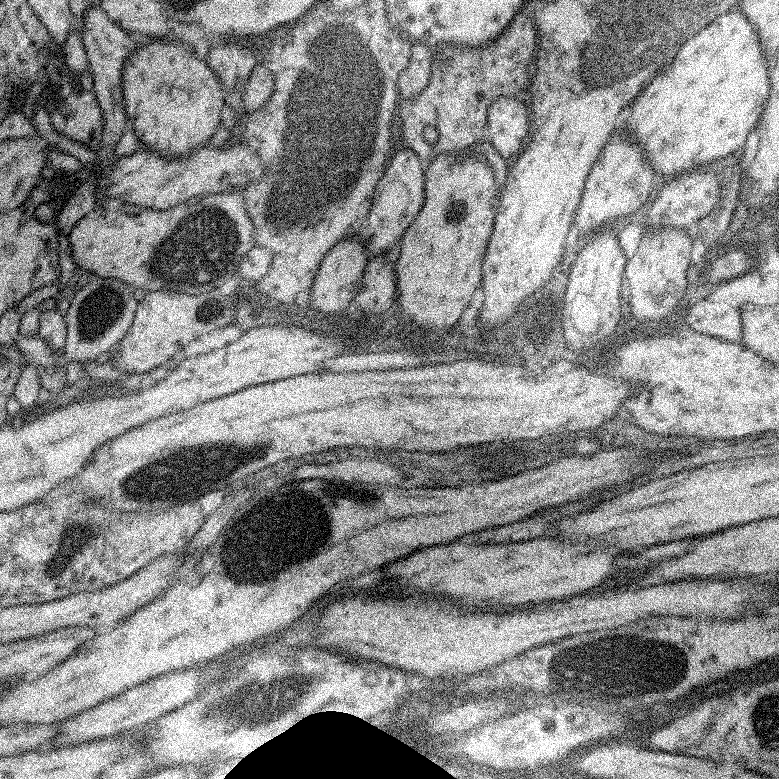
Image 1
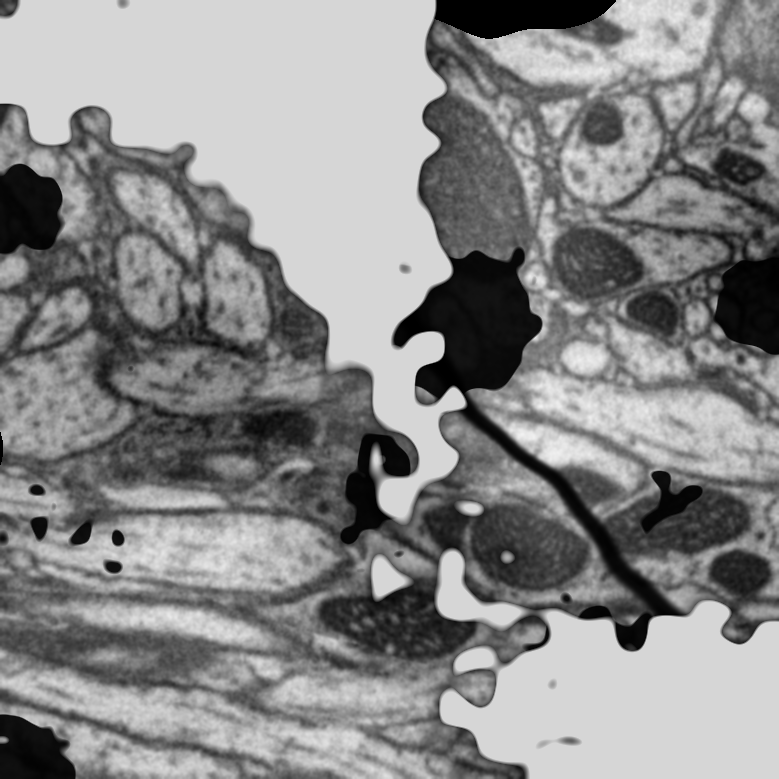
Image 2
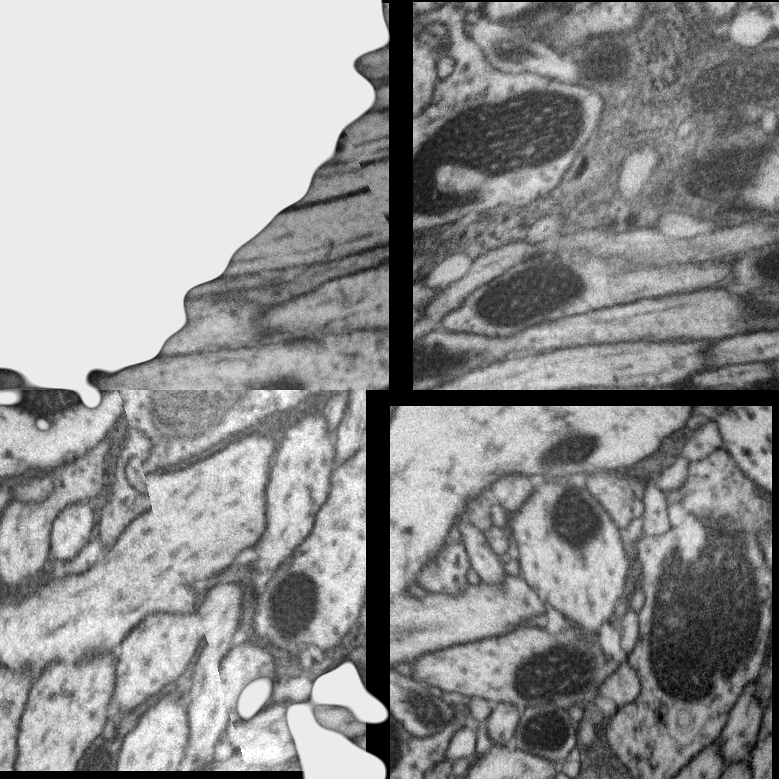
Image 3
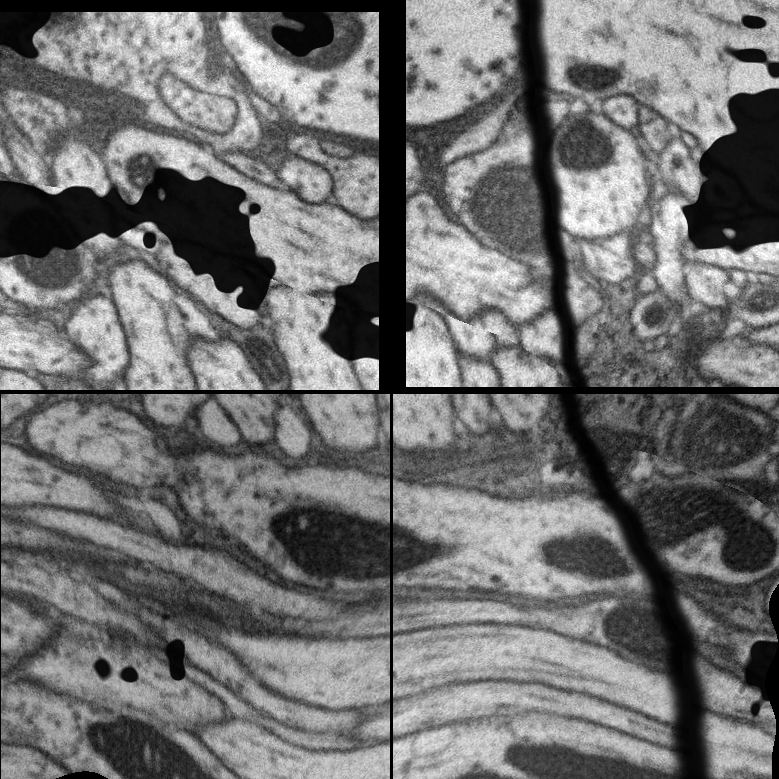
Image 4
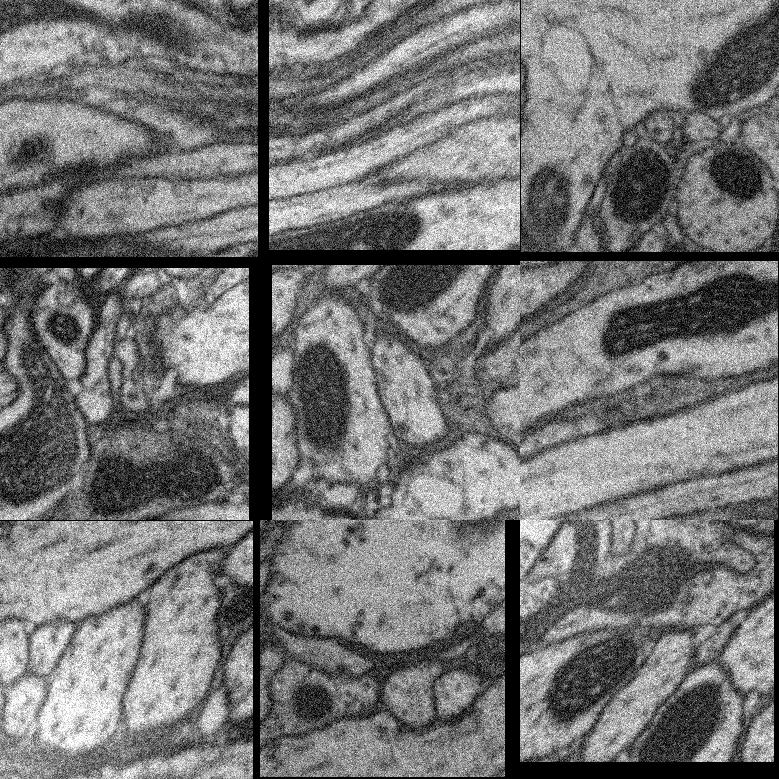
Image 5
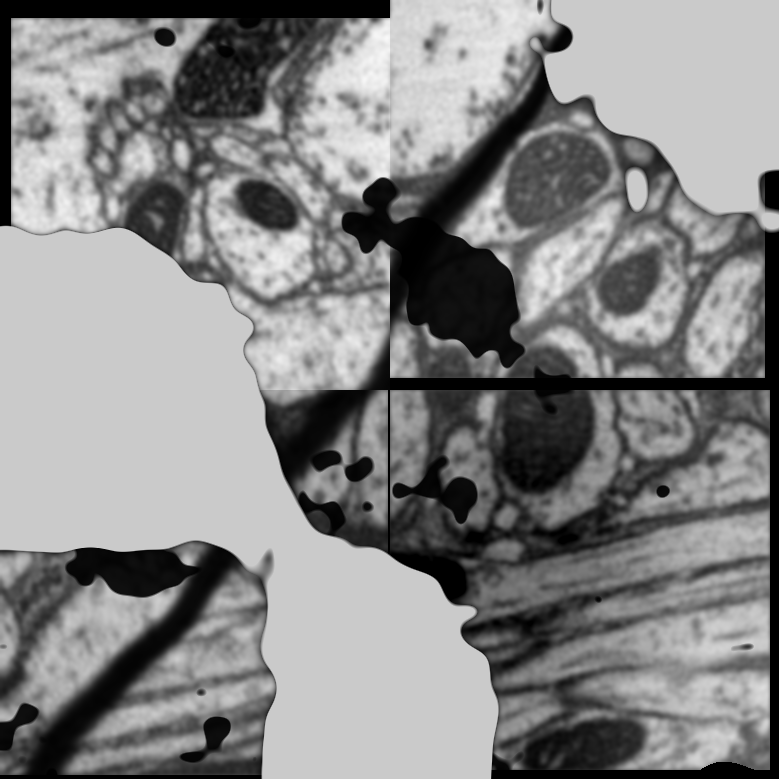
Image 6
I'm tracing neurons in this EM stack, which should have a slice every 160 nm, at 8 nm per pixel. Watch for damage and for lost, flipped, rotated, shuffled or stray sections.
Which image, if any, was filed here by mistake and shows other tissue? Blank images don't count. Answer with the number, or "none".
none

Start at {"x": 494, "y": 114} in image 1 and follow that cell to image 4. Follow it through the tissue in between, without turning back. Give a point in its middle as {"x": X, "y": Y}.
{"x": 307, "y": 179}

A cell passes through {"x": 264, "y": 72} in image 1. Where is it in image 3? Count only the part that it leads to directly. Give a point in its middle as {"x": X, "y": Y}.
{"x": 655, "y": 521}

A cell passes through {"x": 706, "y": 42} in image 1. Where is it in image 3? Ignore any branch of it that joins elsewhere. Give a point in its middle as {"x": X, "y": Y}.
{"x": 171, "y": 529}

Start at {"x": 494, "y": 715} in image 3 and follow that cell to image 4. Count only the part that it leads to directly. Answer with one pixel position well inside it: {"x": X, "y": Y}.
{"x": 704, "y": 282}

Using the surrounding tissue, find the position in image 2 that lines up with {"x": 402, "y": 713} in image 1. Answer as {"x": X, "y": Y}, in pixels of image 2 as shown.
{"x": 393, "y": 715}

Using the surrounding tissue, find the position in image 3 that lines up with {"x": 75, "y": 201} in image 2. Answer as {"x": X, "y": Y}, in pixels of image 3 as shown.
{"x": 306, "y": 587}

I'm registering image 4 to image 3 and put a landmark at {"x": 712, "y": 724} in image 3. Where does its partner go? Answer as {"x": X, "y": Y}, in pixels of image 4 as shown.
{"x": 512, "y": 289}

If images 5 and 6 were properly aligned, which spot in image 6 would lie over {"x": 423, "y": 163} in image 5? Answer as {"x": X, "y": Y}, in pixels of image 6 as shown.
{"x": 657, "y": 670}

